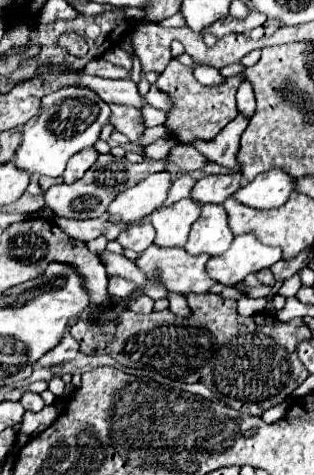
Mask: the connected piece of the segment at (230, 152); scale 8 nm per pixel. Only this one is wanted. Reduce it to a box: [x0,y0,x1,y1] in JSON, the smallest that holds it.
[193,112,247,170]

